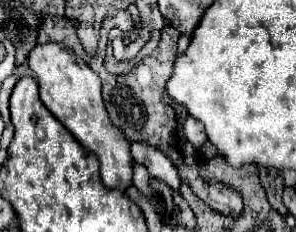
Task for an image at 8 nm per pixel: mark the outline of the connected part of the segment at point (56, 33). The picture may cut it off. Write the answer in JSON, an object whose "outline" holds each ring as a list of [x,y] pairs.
{"outline":[[[47,16],[45,22],[39,28],[39,42],[41,44],[43,42],[59,42],[59,44],[63,44],[67,50],[71,50],[77,56],[81,56],[99,74],[99,78],[103,80],[103,100],[105,100],[107,114],[109,114],[111,122],[117,128],[121,128],[121,132],[125,134],[125,138],[129,142],[145,142],[145,144],[151,144],[155,148],[161,148],[161,152],[167,154],[171,158],[173,166],[177,168],[181,182],[183,184],[189,184],[189,188],[209,208],[213,208],[215,212],[219,212],[223,216],[239,216],[241,210],[243,210],[243,198],[241,198],[241,194],[235,188],[231,188],[227,184],[221,184],[217,180],[203,180],[201,174],[199,174],[201,162],[195,158],[195,156],[199,156],[199,152],[181,134],[181,128],[179,128],[179,122],[177,122],[177,108],[181,108],[181,104],[177,104],[167,94],[167,88],[165,88],[167,86],[167,80],[173,74],[173,64],[175,64],[175,58],[177,58],[177,40],[179,40],[179,32],[171,24],[163,26],[161,40],[159,40],[157,48],[149,56],[145,56],[131,70],[131,74],[115,76],[115,74],[109,74],[105,70],[105,64],[103,64],[103,60],[105,60],[105,46],[107,46],[107,34],[101,36],[99,48],[91,56],[81,46],[81,42],[77,38],[77,30],[75,30],[75,22],[73,20],[65,18],[65,16],[61,16],[61,18],[59,16]]]}

